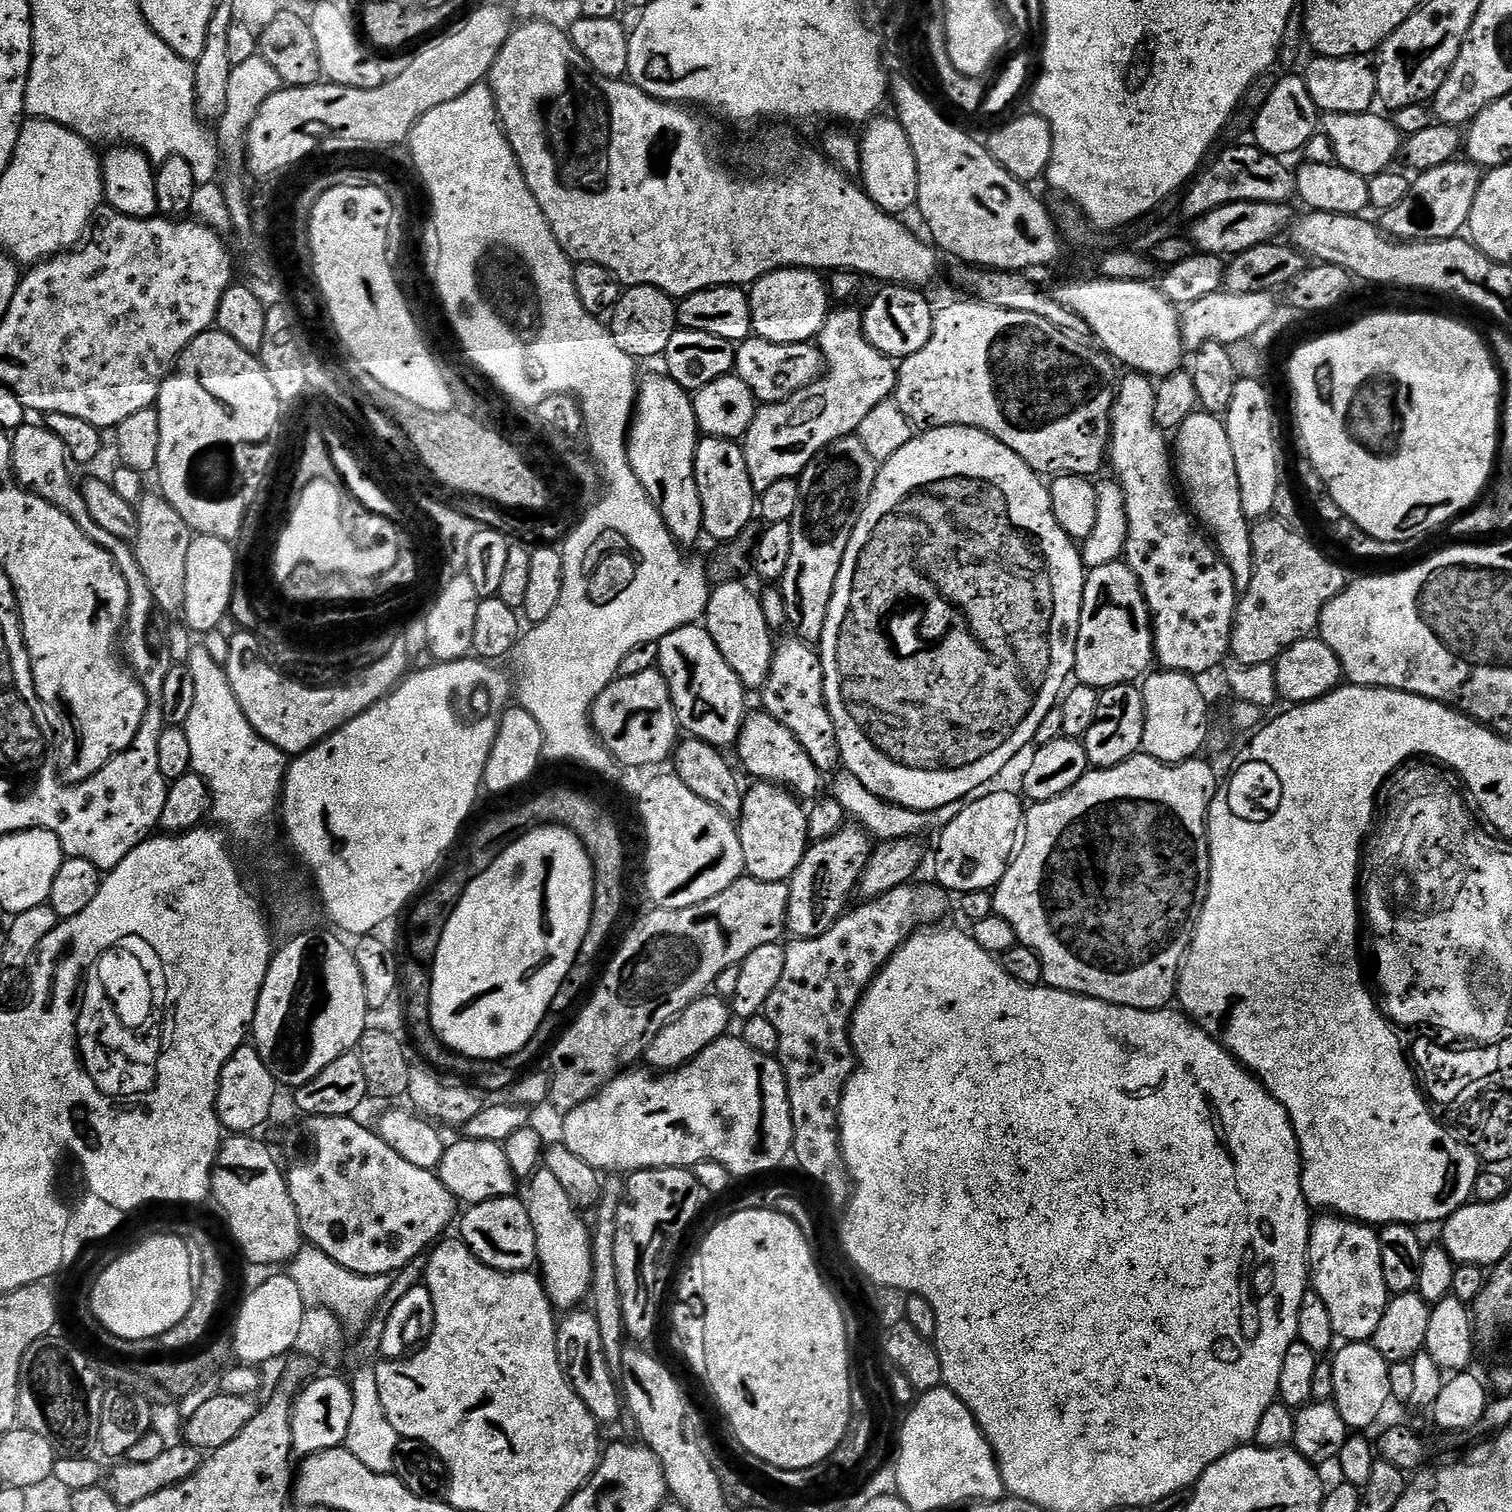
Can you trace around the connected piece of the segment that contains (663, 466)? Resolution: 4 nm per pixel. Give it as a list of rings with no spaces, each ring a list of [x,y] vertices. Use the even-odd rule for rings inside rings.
[[[667,374],[639,381],[636,406],[628,430],[628,457],[638,482],[654,502],[676,543],[696,544],[705,535],[702,498],[696,489],[698,429],[692,396]]]

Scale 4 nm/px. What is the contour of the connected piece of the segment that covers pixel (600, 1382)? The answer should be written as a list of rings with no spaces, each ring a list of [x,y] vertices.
[[[572,1310],[568,1316],[559,1321],[556,1329],[556,1349],[558,1362],[570,1382],[570,1386],[586,1402],[586,1410],[594,1414],[597,1425],[612,1424],[622,1412],[622,1392],[618,1387],[617,1377],[606,1366],[606,1358],[602,1350],[602,1334],[598,1334],[596,1313],[591,1310]]]

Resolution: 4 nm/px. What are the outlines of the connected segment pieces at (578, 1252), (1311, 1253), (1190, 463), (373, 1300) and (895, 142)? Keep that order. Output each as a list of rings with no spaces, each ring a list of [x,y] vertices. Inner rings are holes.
[[[546,1167],[532,1173],[528,1184],[526,1203],[530,1222],[534,1222],[536,1235],[536,1262],[539,1275],[548,1291],[548,1299],[557,1309],[572,1310],[585,1303],[592,1290],[592,1234],[584,1225],[581,1213],[570,1202],[558,1178]]]
[[[1320,1214],[1312,1220],[1312,1229],[1308,1235],[1308,1271],[1310,1284],[1316,1293],[1332,1309],[1332,1321],[1337,1337],[1344,1342],[1371,1341],[1378,1322],[1386,1310],[1390,1293],[1383,1278],[1382,1250],[1380,1233],[1375,1227],[1361,1224],[1359,1220],[1349,1220],[1339,1214]]]
[[[1197,410],[1190,418],[1186,418],[1186,422],[1182,422],[1175,436],[1174,468],[1187,507],[1206,529],[1220,558],[1230,566],[1237,589],[1246,589],[1252,577],[1252,524],[1244,517],[1242,510],[1242,490],[1238,490],[1234,450],[1230,450],[1230,438],[1224,428],[1224,420],[1207,410]]]
[[[311,1246],[301,1247],[298,1255],[292,1257],[287,1265],[286,1272],[292,1277],[294,1286],[298,1286],[305,1305],[332,1312],[348,1330],[350,1328],[360,1330],[367,1325],[376,1315],[380,1299],[388,1293],[393,1281],[392,1276],[359,1276],[357,1272],[338,1266],[334,1258]]]
[[[873,118],[868,121],[863,129],[864,136],[859,137],[860,153],[862,154],[862,170],[859,179],[868,197],[878,207],[889,214],[901,214],[908,207],[917,203],[918,194],[918,170],[914,150],[910,146],[910,138],[906,138],[906,130],[899,120],[889,118],[880,120]]]

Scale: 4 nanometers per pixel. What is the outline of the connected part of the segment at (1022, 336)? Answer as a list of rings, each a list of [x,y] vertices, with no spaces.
[[[964,298],[961,304],[948,304],[941,312],[939,309],[932,317],[930,342],[926,342],[926,346],[922,346],[922,350],[918,350],[918,354],[910,354],[904,360],[899,361],[894,399],[902,410],[902,414],[906,414],[913,429],[927,430],[929,428],[949,428],[950,426],[977,428],[990,434],[1010,450],[1014,450],[1014,454],[1022,457],[1041,477],[1082,476],[1092,478],[1097,475],[1095,472],[1103,464],[1105,467],[1108,460],[1108,445],[1112,438],[1112,407],[1116,401],[1117,390],[1114,376],[1112,380],[1112,368],[1114,369],[1113,361],[1103,351],[1088,344],[1074,342],[1074,338],[1062,334],[1062,330],[1058,330],[1050,322],[1046,322],[1046,318],[1038,318],[1034,314],[1026,314],[1018,310],[1006,310],[993,304],[982,304],[975,298]]]

